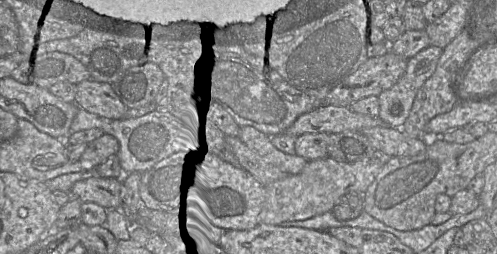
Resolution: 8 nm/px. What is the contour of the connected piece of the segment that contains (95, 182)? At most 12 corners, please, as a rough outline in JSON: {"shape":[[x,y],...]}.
{"shape":[[93,175],[69,194],[83,203],[120,210],[122,179]]}

